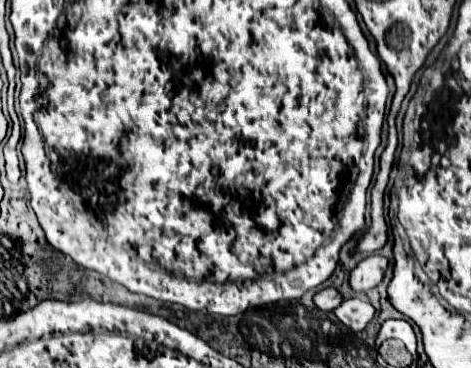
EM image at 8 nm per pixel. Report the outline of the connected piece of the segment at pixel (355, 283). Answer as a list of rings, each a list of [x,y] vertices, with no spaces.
[[[372,254],[368,258],[364,258],[352,272],[350,272],[350,288],[354,292],[368,292],[372,288],[376,288],[382,278],[386,268],[390,266],[388,258],[380,256],[380,254]]]

